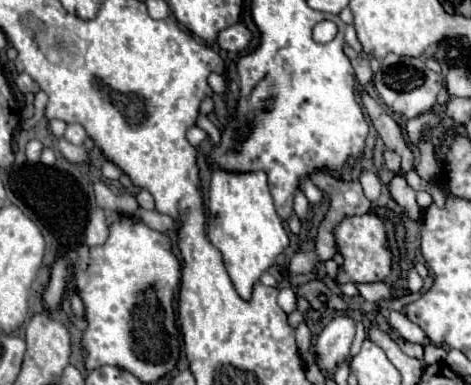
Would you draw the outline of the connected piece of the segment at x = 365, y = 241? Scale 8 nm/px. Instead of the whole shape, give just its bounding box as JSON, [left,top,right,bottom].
[336,214,392,282]

